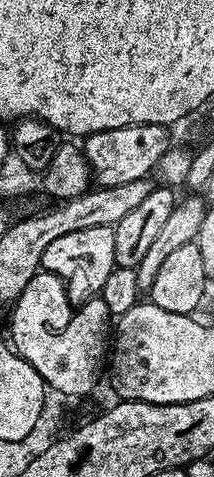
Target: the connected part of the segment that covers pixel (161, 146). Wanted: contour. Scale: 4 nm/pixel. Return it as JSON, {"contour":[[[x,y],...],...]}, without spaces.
{"contour":[[[129,124],[112,130],[100,130],[81,141],[82,153],[90,167],[93,183],[120,186],[124,182],[145,180],[172,146],[171,129],[165,124]]]}

